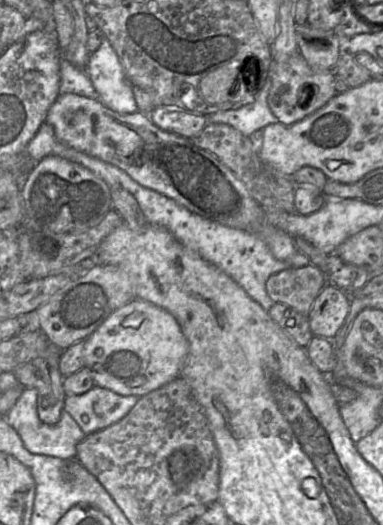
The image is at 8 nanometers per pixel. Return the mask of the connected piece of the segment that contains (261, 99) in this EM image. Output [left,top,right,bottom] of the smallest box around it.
[206,76,279,137]

